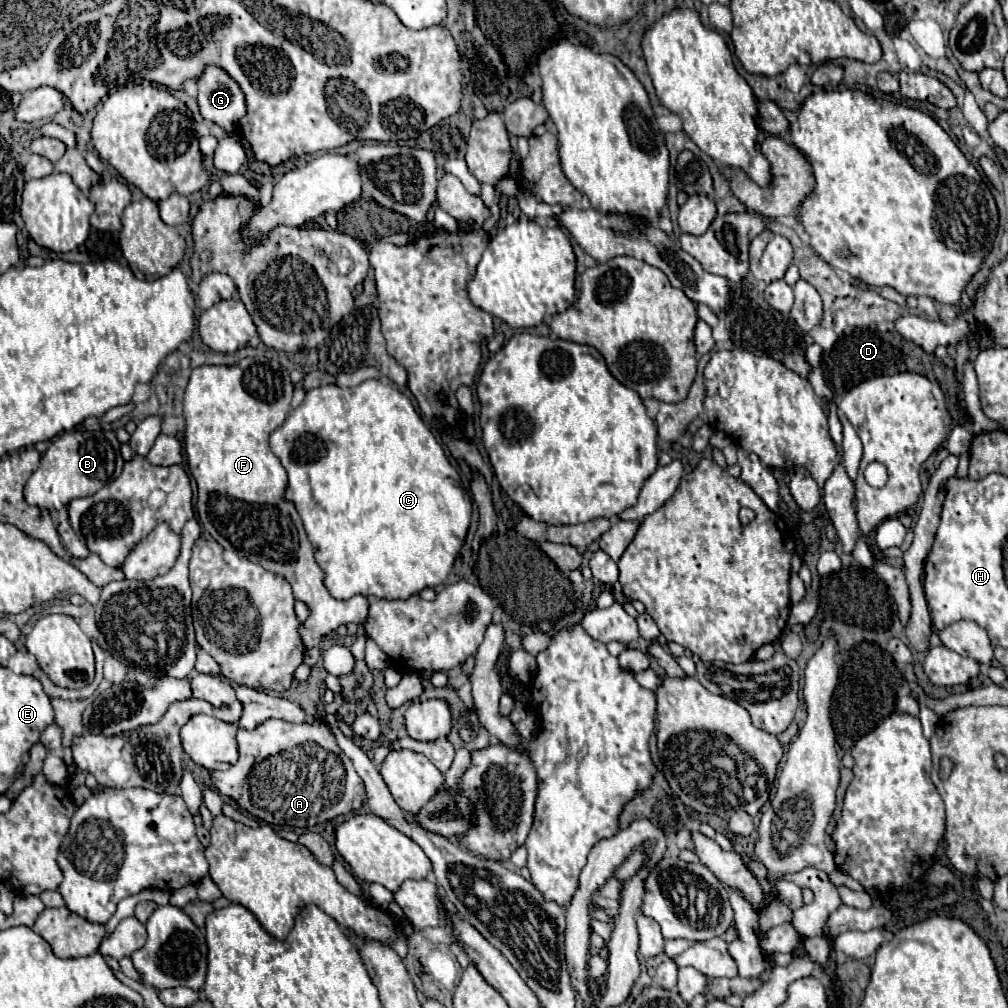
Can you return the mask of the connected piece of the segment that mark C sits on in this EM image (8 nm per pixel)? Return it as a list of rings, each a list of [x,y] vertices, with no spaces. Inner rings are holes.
[[[366,380],[366,382],[358,384],[354,388],[354,392],[342,390],[340,386],[334,386],[334,384],[314,388],[306,394],[306,400],[296,410],[290,412],[286,422],[272,432],[270,448],[288,472],[286,498],[290,502],[294,502],[294,506],[304,522],[308,540],[312,542],[312,548],[314,548],[314,558],[326,574],[324,586],[328,588],[328,592],[334,598],[350,598],[354,594],[362,594],[362,596],[372,594],[376,598],[406,600],[424,588],[434,588],[434,586],[442,584],[448,578],[452,564],[464,544],[468,526],[470,526],[472,502],[464,496],[464,490],[460,486],[460,476],[458,476],[456,468],[448,462],[443,447],[436,442],[434,434],[428,430],[428,426],[422,422],[422,418],[414,410],[412,402],[402,392],[394,390],[390,384],[384,384],[380,380]]]

